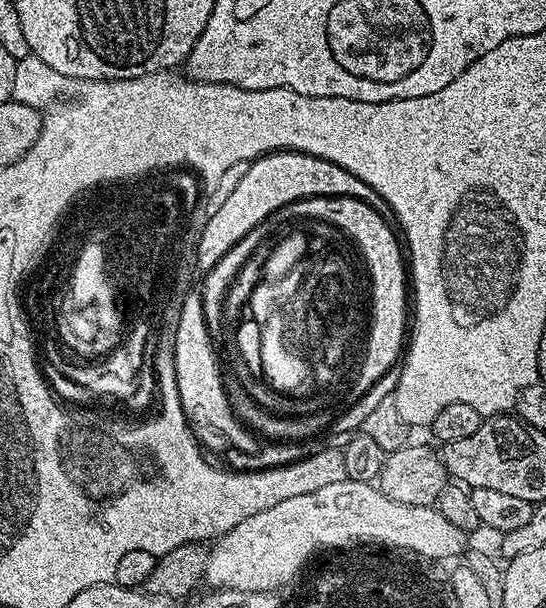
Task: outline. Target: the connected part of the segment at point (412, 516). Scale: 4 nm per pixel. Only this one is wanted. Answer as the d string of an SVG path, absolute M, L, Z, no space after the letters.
M346 479L329 482L329 486L321 486L321 490L313 490L309 494L297 494L297 498L285 498L285 502L277 502L277 506L269 506L269 510L261 510L261 514L253 514L253 518L245 518L245 522L233 526L233 530L210 545L205 580L215 590L274 592L281 589L282 584L291 584L292 573L299 564L303 564L307 552L315 549L315 544L351 544L351 540L387 540L387 544L407 544L407 548L427 552L427 556L447 556L447 552L455 552L462 557L469 548L468 533L453 526L453 522L439 513L438 507L405 506L401 502L393 502L393 498L385 495L374 483Z

